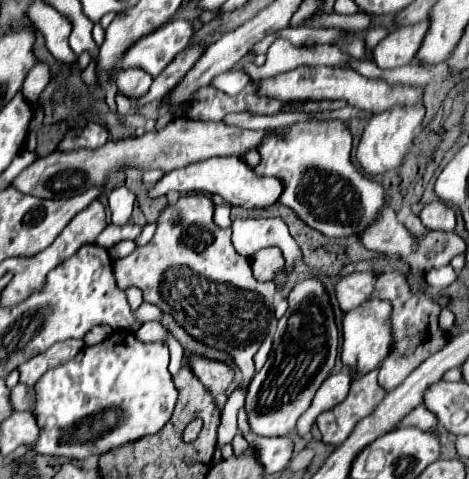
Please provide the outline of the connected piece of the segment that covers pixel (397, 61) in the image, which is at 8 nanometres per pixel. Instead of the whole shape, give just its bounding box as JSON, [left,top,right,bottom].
[373,20,429,70]

